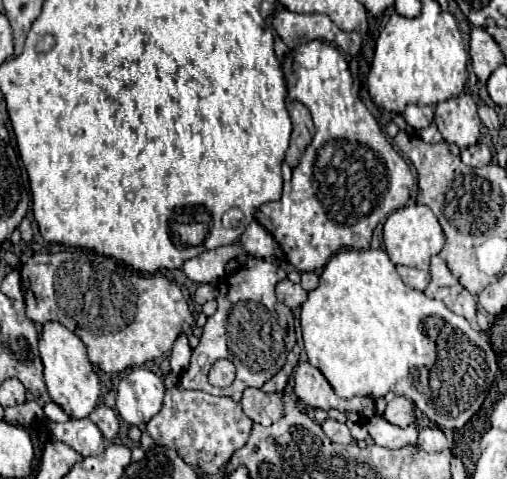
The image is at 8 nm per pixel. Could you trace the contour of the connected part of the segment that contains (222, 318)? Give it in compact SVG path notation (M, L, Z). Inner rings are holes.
M247 257L239 271L227 275L217 285L217 311L203 327L203 335L199 345L193 349L191 363L181 375L181 389L199 389L239 401L247 387L261 387L285 365L287 353L295 345L293 313L275 297L275 285L285 277L287 273L275 261ZM217 359L229 359L237 367L237 377L227 389L213 387L207 381L207 371Z

